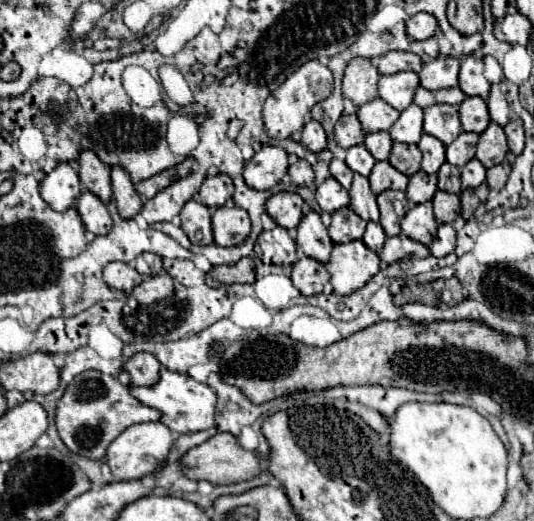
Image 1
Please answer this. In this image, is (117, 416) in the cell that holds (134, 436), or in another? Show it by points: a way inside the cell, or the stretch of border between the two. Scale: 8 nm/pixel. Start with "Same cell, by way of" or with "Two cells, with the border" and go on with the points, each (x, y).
Two cells, with the border (104, 462), (109, 445), (131, 425), (160, 421)

